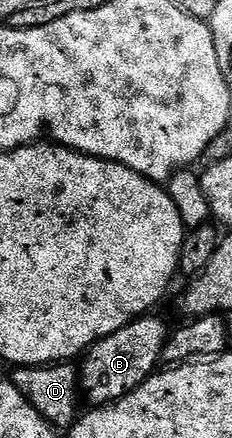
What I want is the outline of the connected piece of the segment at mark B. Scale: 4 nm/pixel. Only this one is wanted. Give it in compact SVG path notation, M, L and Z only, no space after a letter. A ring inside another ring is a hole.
M141 316L84 351L78 366L80 392L89 407L109 406L112 402L122 400L157 373L159 366L156 365L161 365L164 357L164 343L168 341L170 326L162 319L152 317Z

